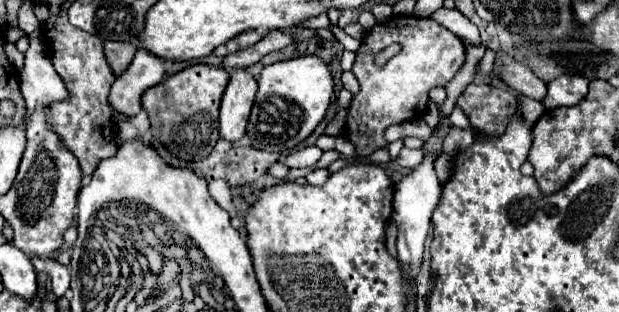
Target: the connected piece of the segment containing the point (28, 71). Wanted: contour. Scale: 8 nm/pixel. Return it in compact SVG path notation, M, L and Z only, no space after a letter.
M35 30L29 34L29 50L25 52L25 66L19 72L19 86L27 102L27 116L33 108L51 104L55 101L69 100L65 82L55 72L49 56L43 34Z

